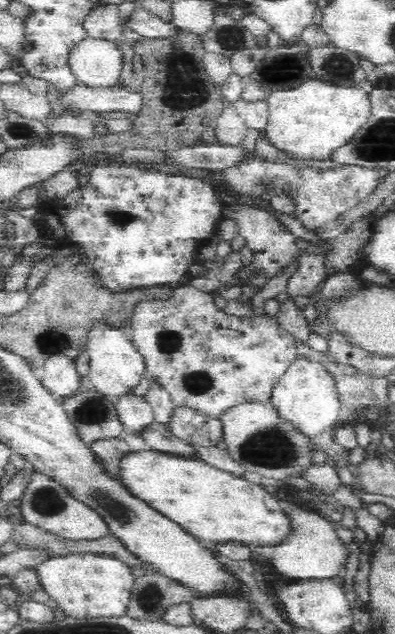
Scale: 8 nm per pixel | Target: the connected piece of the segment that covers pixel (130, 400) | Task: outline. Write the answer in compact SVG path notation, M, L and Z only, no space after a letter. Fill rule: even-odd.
M129 393L120 397L114 406L117 408L117 415L124 423L125 429L131 433L138 433L154 421L152 405L144 396Z

